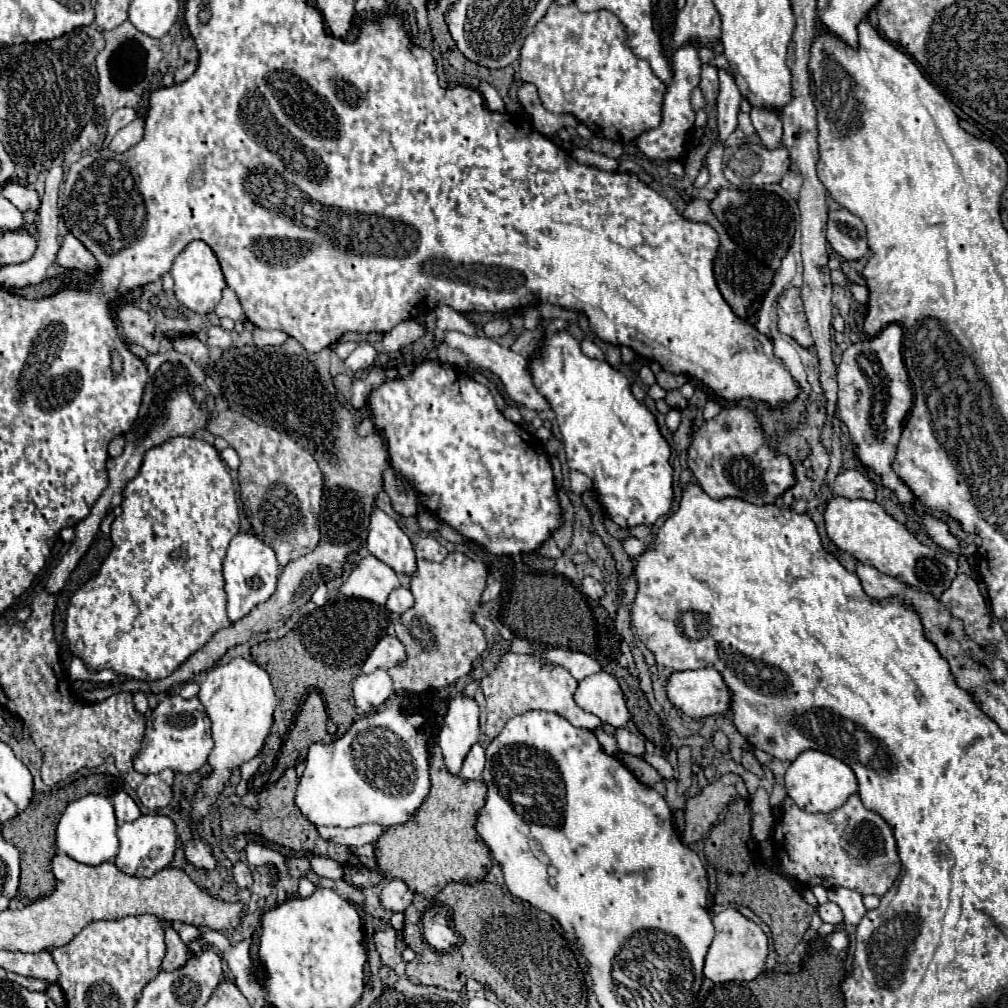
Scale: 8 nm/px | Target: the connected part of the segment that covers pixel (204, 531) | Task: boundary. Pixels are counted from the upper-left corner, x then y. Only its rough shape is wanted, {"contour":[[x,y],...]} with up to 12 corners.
{"contour":[[215,446],[145,454],[69,602],[95,672],[167,678],[225,614]]}

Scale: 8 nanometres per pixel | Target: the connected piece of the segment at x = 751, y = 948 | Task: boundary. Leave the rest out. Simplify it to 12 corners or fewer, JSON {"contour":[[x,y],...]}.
{"contour":[[735,908],[715,914],[705,976],[755,980],[767,934]]}

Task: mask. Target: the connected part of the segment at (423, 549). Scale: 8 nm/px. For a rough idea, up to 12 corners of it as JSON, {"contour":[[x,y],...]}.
{"contour":[[425,536],[417,542],[417,558],[443,562],[447,548],[435,538]]}

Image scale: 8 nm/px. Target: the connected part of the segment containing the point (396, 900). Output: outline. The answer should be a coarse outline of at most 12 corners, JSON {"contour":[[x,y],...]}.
{"contour":[[391,878],[381,892],[383,908],[403,912],[413,892],[403,880]]}

